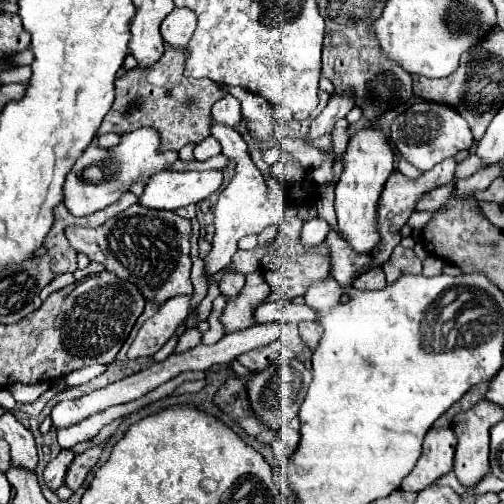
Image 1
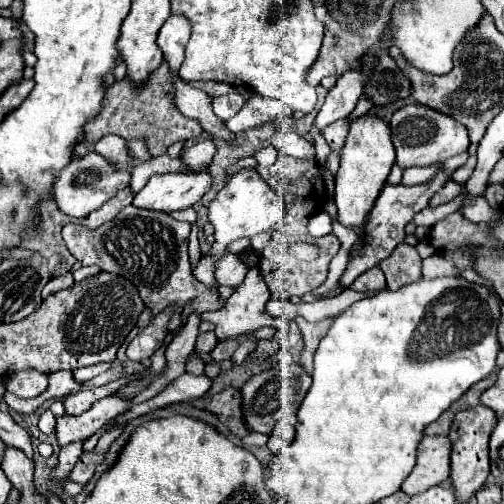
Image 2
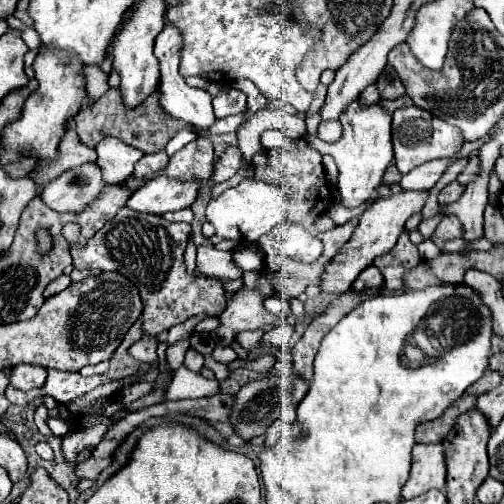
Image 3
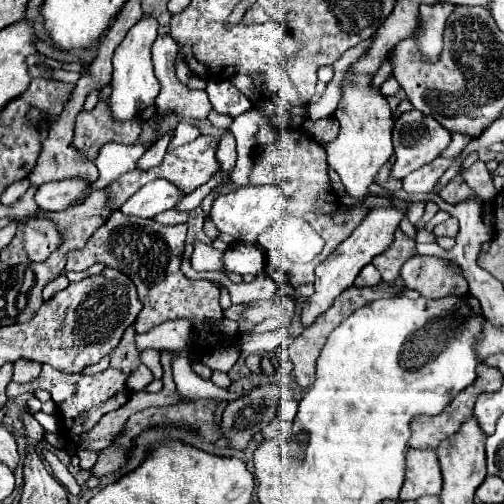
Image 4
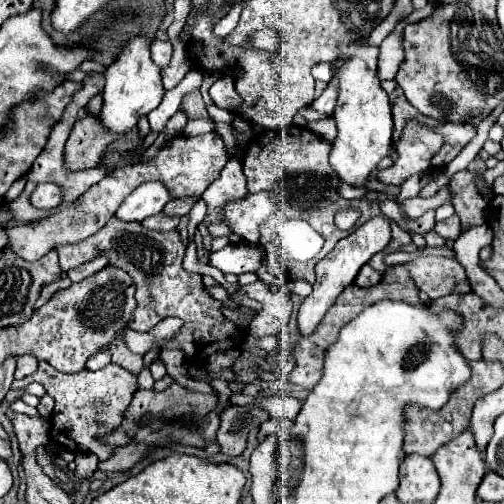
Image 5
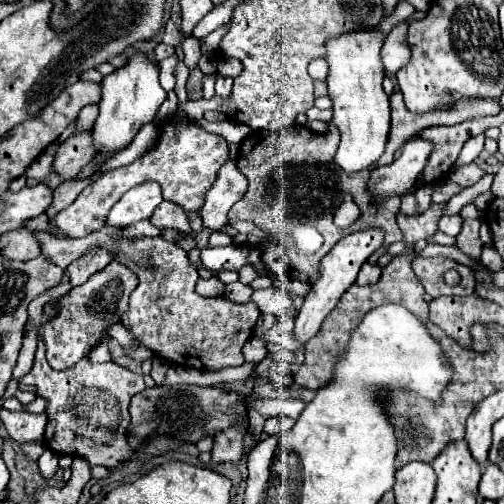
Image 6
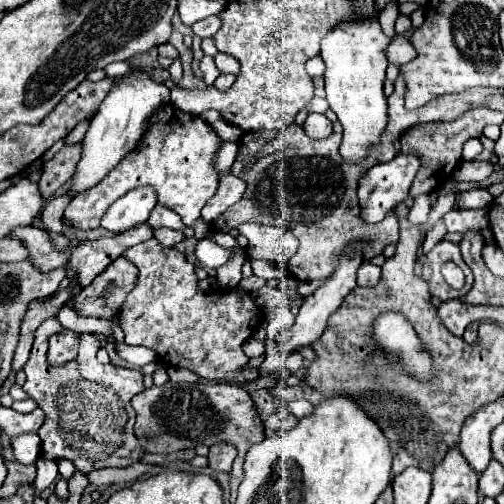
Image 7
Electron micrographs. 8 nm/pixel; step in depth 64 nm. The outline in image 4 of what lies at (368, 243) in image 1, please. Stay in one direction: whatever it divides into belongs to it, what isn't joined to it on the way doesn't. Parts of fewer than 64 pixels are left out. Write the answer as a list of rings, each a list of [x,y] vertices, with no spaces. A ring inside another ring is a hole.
[[[354,74],[350,78],[348,88],[344,88],[334,118],[340,122],[340,134],[334,142],[324,144],[328,154],[328,166],[338,172],[348,194],[352,198],[360,198],[366,194],[366,188],[374,182],[374,176],[382,168],[382,164],[388,162],[392,156],[392,110],[382,92],[374,90],[370,74]]]

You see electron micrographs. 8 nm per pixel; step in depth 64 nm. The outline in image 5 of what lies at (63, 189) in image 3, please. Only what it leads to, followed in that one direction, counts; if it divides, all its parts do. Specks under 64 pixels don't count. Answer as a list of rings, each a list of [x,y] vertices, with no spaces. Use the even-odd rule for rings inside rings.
[[[38,184],[30,194],[30,204],[38,210],[52,210],[60,204],[60,188],[56,184]]]

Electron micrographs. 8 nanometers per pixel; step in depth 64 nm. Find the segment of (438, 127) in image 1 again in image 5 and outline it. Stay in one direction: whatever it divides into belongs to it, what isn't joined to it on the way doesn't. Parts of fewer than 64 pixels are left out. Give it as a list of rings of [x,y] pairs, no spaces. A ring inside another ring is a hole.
[[[408,122],[400,142],[396,144],[398,158],[390,168],[378,170],[376,178],[386,186],[400,186],[412,174],[426,172],[432,156],[440,150],[442,136],[436,128]]]

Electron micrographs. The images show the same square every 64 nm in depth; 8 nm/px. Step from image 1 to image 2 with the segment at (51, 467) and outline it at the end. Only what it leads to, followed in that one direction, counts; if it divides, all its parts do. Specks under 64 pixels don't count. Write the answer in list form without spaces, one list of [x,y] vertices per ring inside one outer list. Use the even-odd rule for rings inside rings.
[[[76,440],[76,442],[70,442],[66,446],[60,448],[60,454],[58,454],[58,466],[52,470],[52,478],[66,478],[70,474],[70,470],[74,468],[74,464],[78,462],[82,454],[82,442]]]

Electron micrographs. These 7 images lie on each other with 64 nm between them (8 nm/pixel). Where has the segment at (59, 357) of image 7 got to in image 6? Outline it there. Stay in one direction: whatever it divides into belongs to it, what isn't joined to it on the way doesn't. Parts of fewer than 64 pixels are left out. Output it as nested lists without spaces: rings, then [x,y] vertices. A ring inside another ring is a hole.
[[[114,260],[102,272],[90,276],[86,284],[72,288],[70,294],[60,298],[58,316],[38,328],[38,334],[46,342],[48,364],[54,370],[64,370],[76,364],[76,360],[80,360],[82,356],[86,356],[90,348],[100,342],[100,336],[104,336],[104,330],[110,324],[120,322],[120,316],[128,308],[128,300],[136,284],[138,284],[138,276],[122,262]]]

